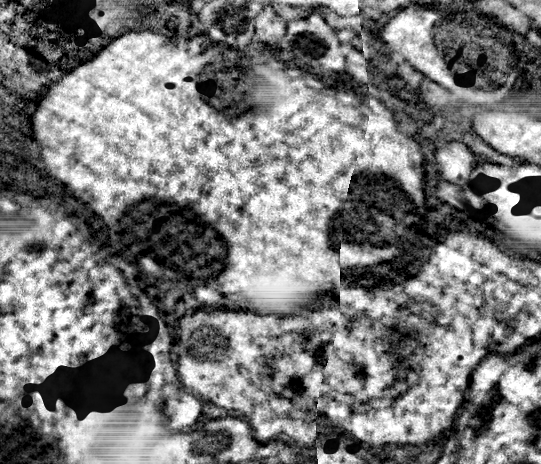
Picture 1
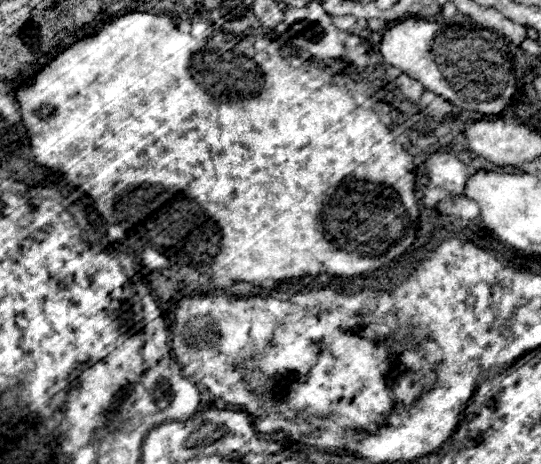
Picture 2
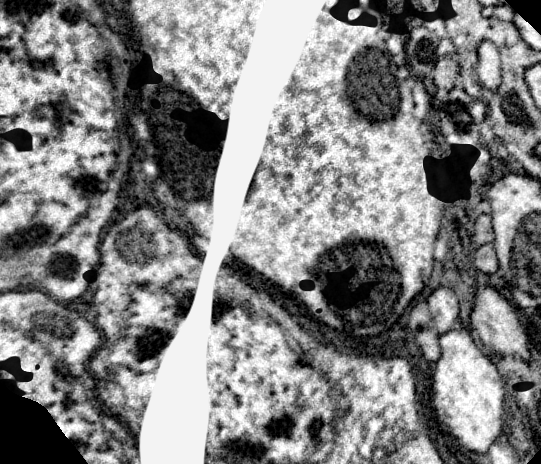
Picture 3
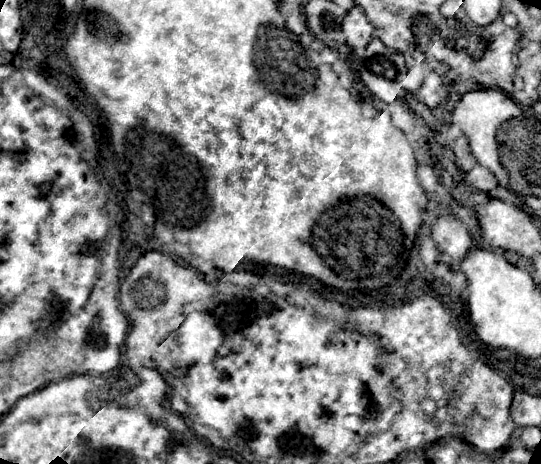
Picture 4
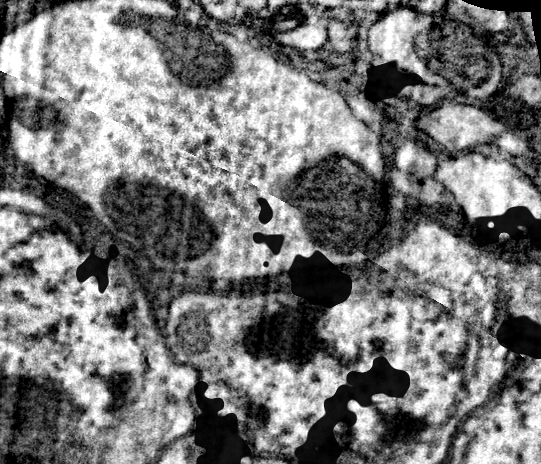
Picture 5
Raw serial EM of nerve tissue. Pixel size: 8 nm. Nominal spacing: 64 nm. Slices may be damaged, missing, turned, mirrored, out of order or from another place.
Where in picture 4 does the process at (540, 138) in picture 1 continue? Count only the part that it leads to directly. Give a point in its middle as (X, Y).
(504, 225)

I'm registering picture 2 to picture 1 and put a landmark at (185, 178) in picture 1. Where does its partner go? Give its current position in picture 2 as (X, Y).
(185, 166)

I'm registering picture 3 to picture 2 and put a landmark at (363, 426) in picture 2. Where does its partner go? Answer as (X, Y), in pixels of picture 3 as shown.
(227, 441)

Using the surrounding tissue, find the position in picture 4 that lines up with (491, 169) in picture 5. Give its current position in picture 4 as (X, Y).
(509, 272)

